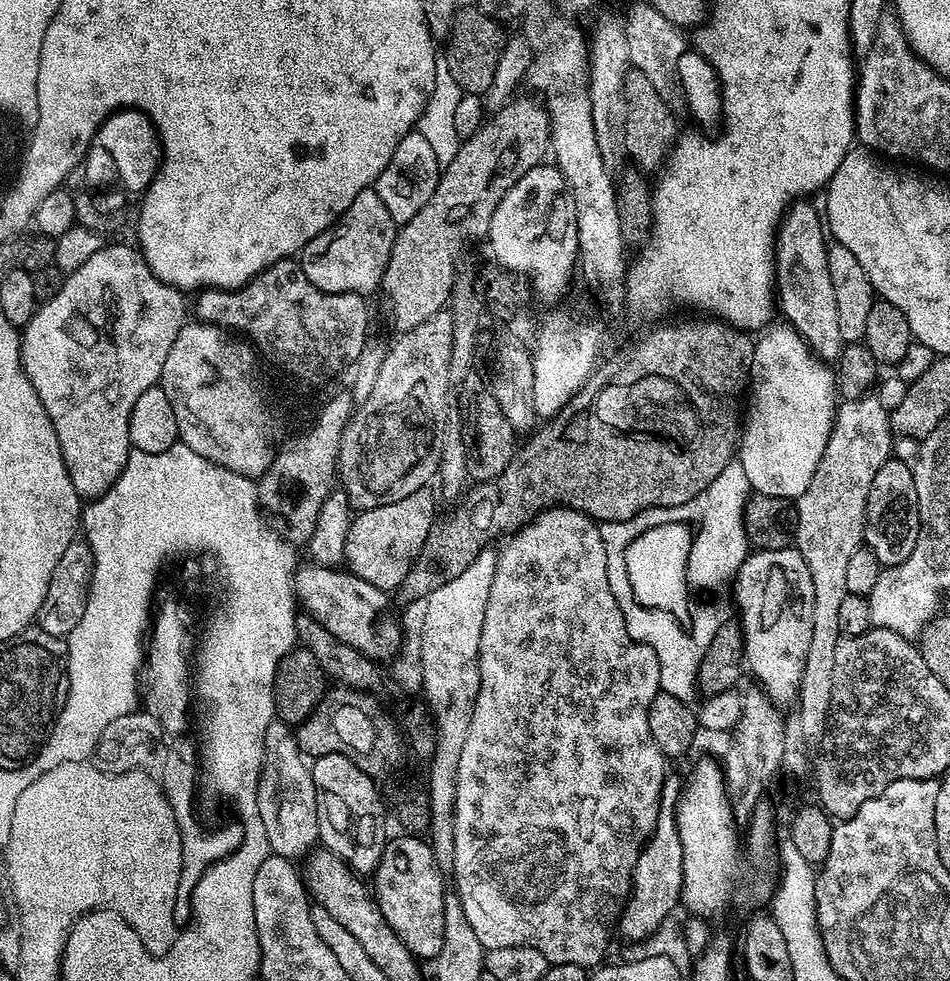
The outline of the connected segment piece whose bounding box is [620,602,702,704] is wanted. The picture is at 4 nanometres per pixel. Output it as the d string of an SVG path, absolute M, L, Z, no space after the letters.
M624 602L621 603L620 609L626 622L626 630L630 630L630 634L638 643L650 646L654 654L658 654L660 691L674 694L674 698L692 704L695 696L698 696L696 675L698 666L702 662L702 654L698 646L692 640L686 640L686 636L676 626L676 620L672 618L672 614L660 614L660 608L642 606L635 602Z

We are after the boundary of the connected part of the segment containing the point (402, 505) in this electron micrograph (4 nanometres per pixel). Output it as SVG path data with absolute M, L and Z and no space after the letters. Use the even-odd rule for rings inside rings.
M431 487L419 488L406 498L398 498L398 502L366 508L353 515L343 558L347 571L362 578L362 582L370 582L370 586L378 586L378 590L386 594L395 593L406 574L410 574L412 563L438 519L432 491Z

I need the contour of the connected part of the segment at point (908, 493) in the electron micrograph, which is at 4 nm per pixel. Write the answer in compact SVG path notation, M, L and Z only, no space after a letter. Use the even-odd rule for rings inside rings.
M890 458L874 474L874 486L870 486L868 505L864 511L863 543L878 558L882 566L906 562L914 554L914 546L920 533L920 507L918 486L914 482L914 468L909 461Z

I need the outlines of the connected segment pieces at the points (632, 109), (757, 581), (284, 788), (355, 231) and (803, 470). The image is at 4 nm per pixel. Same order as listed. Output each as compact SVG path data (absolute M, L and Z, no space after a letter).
M629 70L626 74L624 97L627 108L624 151L627 159L644 174L659 173L676 142L678 135L678 129L676 129L677 113L664 101L662 94L658 94L658 90L654 90L650 78L646 78L646 74L635 70Z
M779 548L778 550L752 550L744 559L744 564L736 574L734 581L734 608L738 613L741 628L744 629L744 658L746 668L749 673L756 675L755 680L759 687L763 688L767 695L772 699L773 704L785 706L784 704L795 705L800 694L800 684L802 682L804 671L806 670L807 655L810 654L810 634L814 634L814 582L810 578L810 566L806 566L806 558L797 548Z
M279 718L266 726L264 768L260 772L260 784L257 787L257 804L271 855L300 862L317 847L320 823L312 770L304 753L300 751L295 731Z
M375 187L364 188L332 227L315 236L305 246L299 253L298 263L306 278L310 278L318 290L357 292L367 297L368 292L375 288L377 291L383 285L386 262L390 262L390 250L397 231L398 225L390 210L386 210L386 202L378 198Z
M789 324L769 327L756 340L754 361L751 363L750 397L744 429L738 448L738 460L746 472L749 487L755 493L769 494L795 500L806 492L817 470L818 462L825 454L829 436L833 430L838 407L838 380L835 371L821 360Z

